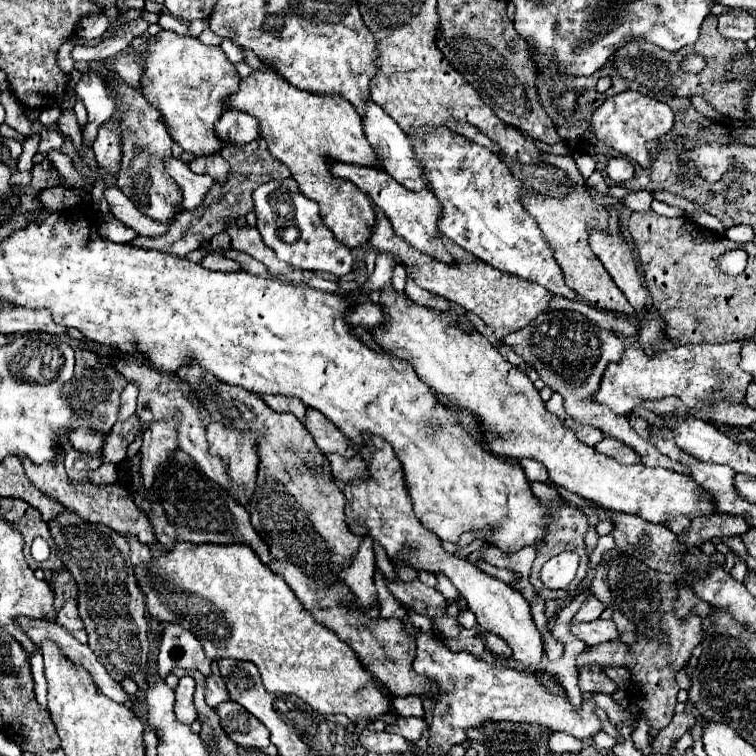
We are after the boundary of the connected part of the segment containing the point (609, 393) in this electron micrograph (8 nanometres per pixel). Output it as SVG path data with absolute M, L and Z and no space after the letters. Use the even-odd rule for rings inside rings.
M745 342L687 344L657 352L653 356L647 356L641 352L641 348L629 346L619 362L607 366L601 388L593 400L611 406L611 410L617 414L637 408L637 404L643 400L661 400L667 396L681 398L681 402L689 408L713 408L717 402L741 404L745 400L747 386L753 382L753 376L739 368L741 344ZM721 372L725 372L729 380L721 380Z

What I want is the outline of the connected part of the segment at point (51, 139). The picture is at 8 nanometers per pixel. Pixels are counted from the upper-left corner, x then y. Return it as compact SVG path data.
M43 128L41 130L41 142L39 142L39 152L45 154L47 150L59 150L63 146L64 137L55 128Z

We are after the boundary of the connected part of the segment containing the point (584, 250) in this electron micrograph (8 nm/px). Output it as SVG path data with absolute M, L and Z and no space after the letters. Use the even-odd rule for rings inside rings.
M525 182L523 186L529 192L533 192L533 196L537 196L537 198L525 198L525 208L537 220L541 232L545 234L545 240L549 240L549 244L553 244L555 258L565 274L565 284L577 292L579 300L587 302L589 306L593 306L597 310L635 316L637 314L635 308L631 308L631 304L627 302L623 292L617 288L617 284L613 284L613 278L609 276L609 272L605 272L605 266L601 264L601 260L597 260L597 256L589 248L589 230L605 232L605 224L609 222L609 214L605 212L603 206L599 206L593 200L589 188L573 184L567 198L555 200L547 194L539 194L537 190L533 190L529 182Z

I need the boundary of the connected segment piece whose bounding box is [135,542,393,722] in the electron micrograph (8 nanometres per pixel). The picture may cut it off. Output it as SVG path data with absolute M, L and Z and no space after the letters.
M177 542L171 550L163 550L153 556L151 562L137 564L135 580L145 594L147 612L151 614L151 618L169 624L181 624L185 630L193 632L201 642L205 656L211 660L231 656L253 662L259 668L259 674L269 692L297 694L313 710L321 714L343 714L351 722L359 718L377 720L383 714L393 712L391 702L375 688L369 672L361 666L353 648L347 642L339 640L333 630L315 622L311 612L303 608L285 580L281 580L281 576L277 576L275 572L269 572L269 566L257 560L257 554L249 546Z

